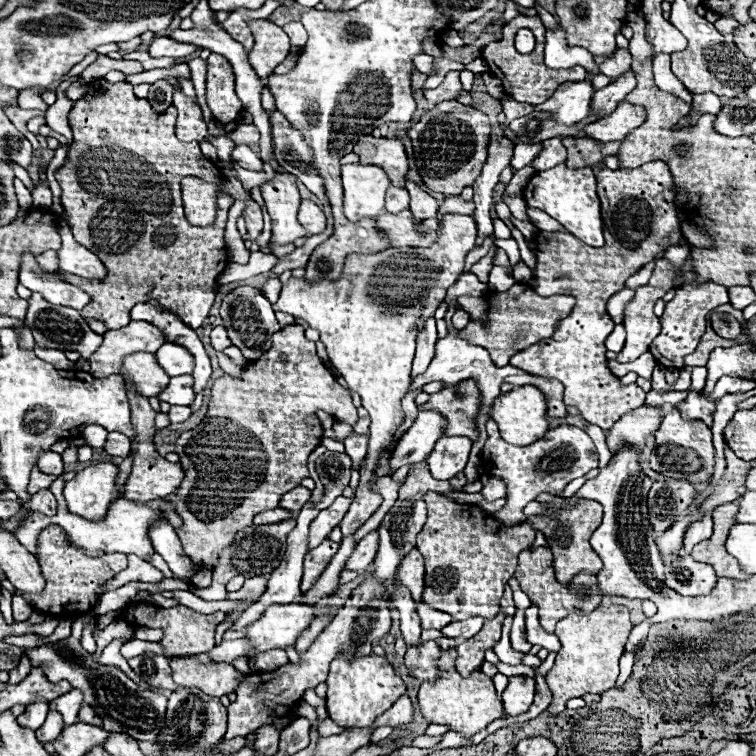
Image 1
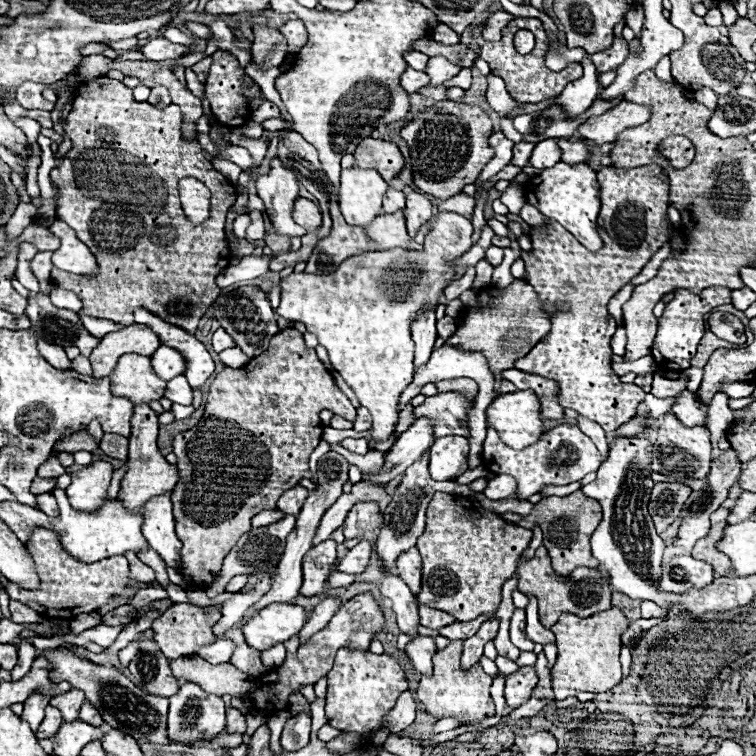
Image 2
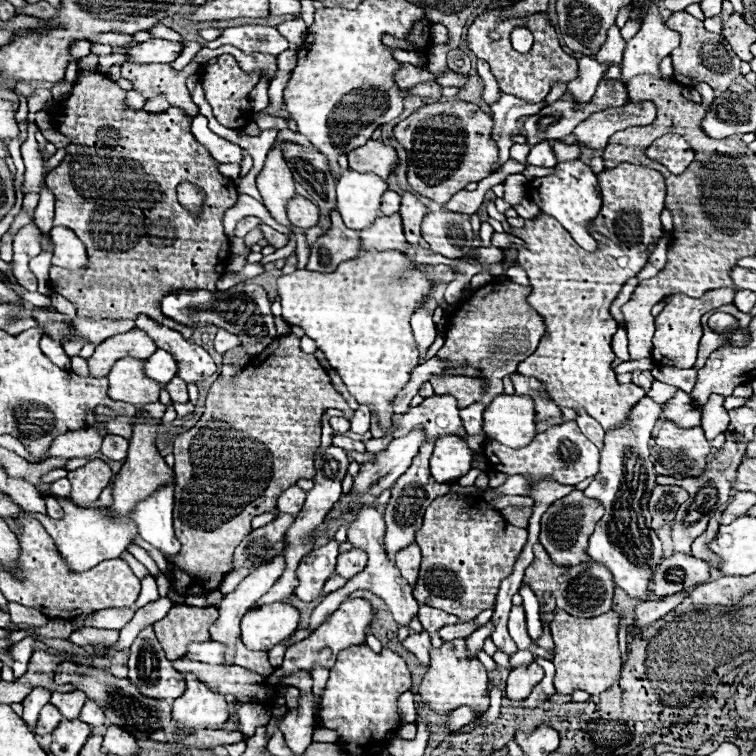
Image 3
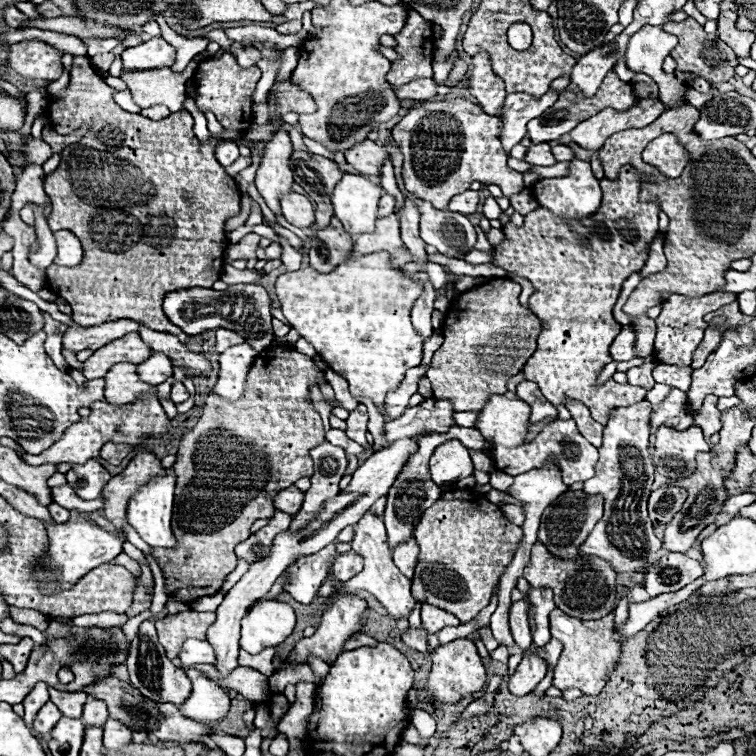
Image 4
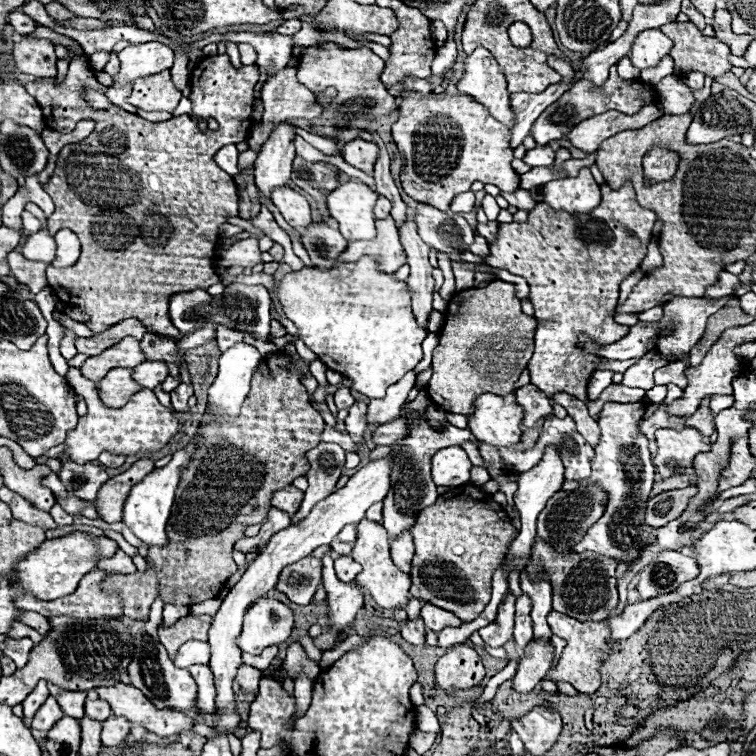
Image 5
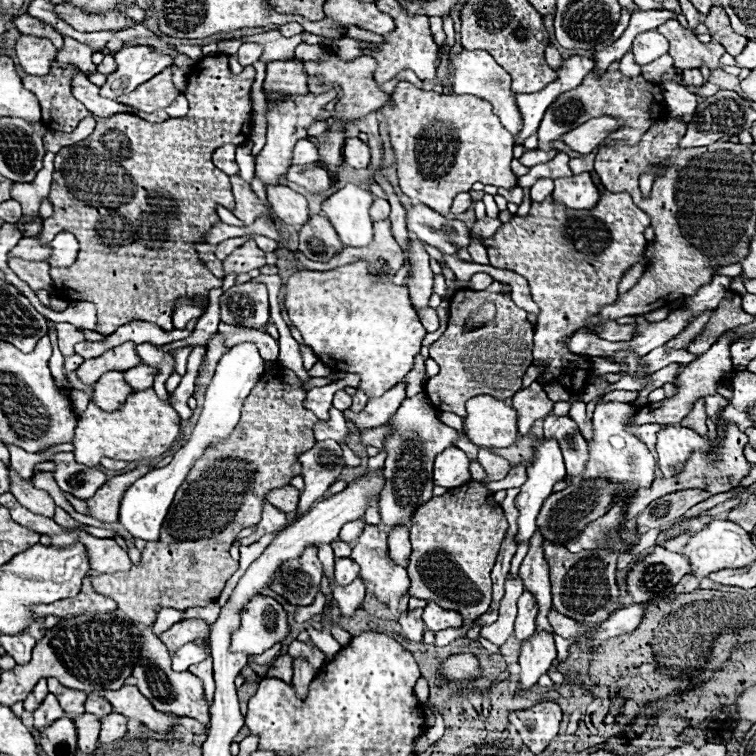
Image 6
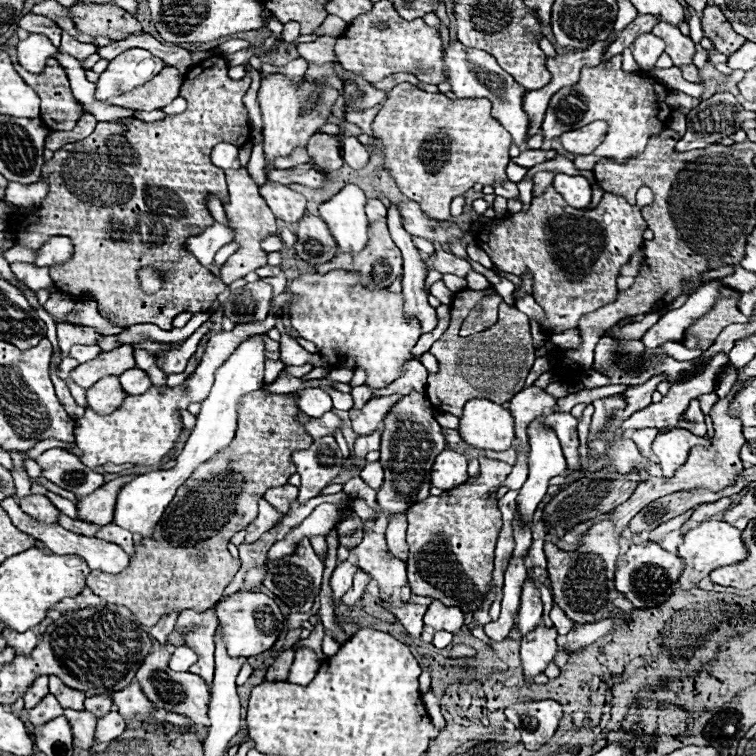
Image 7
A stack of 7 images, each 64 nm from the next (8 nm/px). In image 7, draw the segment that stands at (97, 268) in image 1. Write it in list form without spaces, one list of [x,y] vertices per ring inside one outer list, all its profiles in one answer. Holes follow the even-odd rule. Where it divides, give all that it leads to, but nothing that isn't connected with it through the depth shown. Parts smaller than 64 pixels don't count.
[[[54,236],[50,238],[42,248],[36,258],[38,266],[54,266],[54,264],[64,264],[72,256],[74,246],[72,240],[66,236]]]

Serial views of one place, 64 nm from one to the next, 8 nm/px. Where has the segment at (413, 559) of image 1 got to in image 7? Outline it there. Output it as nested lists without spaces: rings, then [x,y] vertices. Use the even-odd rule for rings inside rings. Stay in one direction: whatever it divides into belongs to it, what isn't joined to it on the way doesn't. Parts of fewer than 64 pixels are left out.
[[[392,516],[388,530],[386,530],[386,540],[388,540],[388,550],[394,558],[406,560],[408,556],[408,544],[406,544],[406,516]]]

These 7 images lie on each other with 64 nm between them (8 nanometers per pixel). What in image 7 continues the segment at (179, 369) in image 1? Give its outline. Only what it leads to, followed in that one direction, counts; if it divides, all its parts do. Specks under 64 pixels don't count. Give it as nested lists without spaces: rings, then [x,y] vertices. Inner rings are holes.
[[[130,368],[126,370],[124,374],[120,374],[120,384],[122,388],[134,396],[134,394],[142,394],[146,392],[152,384],[150,384],[150,378],[146,376],[146,372],[142,372],[140,368]]]

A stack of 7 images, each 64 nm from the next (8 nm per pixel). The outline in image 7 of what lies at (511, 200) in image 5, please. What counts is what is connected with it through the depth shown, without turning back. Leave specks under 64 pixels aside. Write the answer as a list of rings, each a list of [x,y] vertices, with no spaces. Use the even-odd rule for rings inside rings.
[[[506,182],[506,184],[494,184],[494,192],[496,196],[504,196],[504,198],[518,198],[520,192],[518,192],[518,186],[516,182]]]

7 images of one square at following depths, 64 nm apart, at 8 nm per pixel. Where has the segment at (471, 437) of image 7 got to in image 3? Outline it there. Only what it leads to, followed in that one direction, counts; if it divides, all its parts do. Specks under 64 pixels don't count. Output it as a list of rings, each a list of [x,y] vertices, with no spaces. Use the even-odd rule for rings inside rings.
[[[500,394],[484,410],[484,432],[508,448],[522,448],[536,436],[536,410],[530,396]]]

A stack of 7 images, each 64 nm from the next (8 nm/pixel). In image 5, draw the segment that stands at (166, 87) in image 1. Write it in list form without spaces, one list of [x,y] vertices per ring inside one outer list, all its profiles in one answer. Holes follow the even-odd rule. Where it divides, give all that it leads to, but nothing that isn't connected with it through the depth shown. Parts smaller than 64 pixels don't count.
[[[138,109],[137,115],[150,120],[150,122],[164,122],[164,120],[170,120],[172,114],[170,112],[164,112],[164,110],[158,110],[158,112],[146,112],[144,110]]]

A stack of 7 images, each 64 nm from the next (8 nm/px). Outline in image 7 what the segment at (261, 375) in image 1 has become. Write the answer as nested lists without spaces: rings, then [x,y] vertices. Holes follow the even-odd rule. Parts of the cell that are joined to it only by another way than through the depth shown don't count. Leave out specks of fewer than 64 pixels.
[[[260,388],[244,396],[238,406],[238,428],[230,446],[222,448],[214,460],[200,464],[178,488],[152,538],[144,538],[142,544],[136,544],[136,556],[130,560],[130,566],[122,574],[92,572],[86,578],[86,585],[106,602],[126,606],[142,626],[154,626],[160,616],[168,612],[182,612],[188,608],[204,612],[218,604],[224,588],[240,568],[240,560],[232,558],[228,552],[230,538],[250,526],[250,522],[258,516],[258,500],[268,488],[284,486],[288,478],[296,474],[292,452],[306,450],[314,442],[302,424],[298,424],[298,412],[300,408],[296,394],[270,394]]]

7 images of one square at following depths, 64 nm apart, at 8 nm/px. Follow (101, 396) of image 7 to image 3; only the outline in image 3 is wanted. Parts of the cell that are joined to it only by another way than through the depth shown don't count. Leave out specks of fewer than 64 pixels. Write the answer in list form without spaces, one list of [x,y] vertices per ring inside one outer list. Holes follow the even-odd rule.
[[[120,358],[110,370],[108,380],[108,396],[112,400],[142,406],[160,398],[162,386],[144,374],[144,360],[140,358]]]

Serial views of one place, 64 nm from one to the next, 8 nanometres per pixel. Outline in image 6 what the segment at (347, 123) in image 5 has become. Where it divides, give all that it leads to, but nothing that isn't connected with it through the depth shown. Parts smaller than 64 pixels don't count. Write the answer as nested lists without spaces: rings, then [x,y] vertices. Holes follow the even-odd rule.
[[[328,50],[322,54],[318,62],[304,62],[304,72],[308,78],[318,78],[322,84],[332,82],[342,88],[342,98],[334,106],[336,114],[370,114],[390,104],[390,94],[382,92],[378,84],[374,82],[372,74],[376,66],[378,62],[372,56],[358,56],[354,60],[342,60],[338,54]]]

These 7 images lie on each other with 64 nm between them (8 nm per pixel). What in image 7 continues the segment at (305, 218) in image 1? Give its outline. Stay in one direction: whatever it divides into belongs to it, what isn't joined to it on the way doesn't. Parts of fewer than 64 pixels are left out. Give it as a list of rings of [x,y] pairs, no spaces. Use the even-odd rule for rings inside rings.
[[[266,182],[260,188],[260,196],[272,208],[272,212],[278,220],[296,224],[306,216],[306,198],[302,194],[290,190],[288,186]]]

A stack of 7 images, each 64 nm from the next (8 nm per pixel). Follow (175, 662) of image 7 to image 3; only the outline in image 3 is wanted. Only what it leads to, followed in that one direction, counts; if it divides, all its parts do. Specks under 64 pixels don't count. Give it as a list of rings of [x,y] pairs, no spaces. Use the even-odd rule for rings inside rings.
[[[194,642],[188,646],[184,658],[206,662],[206,664],[224,664],[224,650],[226,646],[218,642]]]

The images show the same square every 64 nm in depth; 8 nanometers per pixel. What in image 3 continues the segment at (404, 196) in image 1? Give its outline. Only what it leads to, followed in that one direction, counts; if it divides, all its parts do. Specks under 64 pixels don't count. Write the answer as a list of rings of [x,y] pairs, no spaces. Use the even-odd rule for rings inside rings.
[[[386,190],[384,196],[382,196],[382,206],[380,206],[382,214],[384,214],[384,216],[396,214],[398,208],[400,208],[400,200],[402,200],[402,196],[400,196],[398,192],[394,192],[394,190]]]

